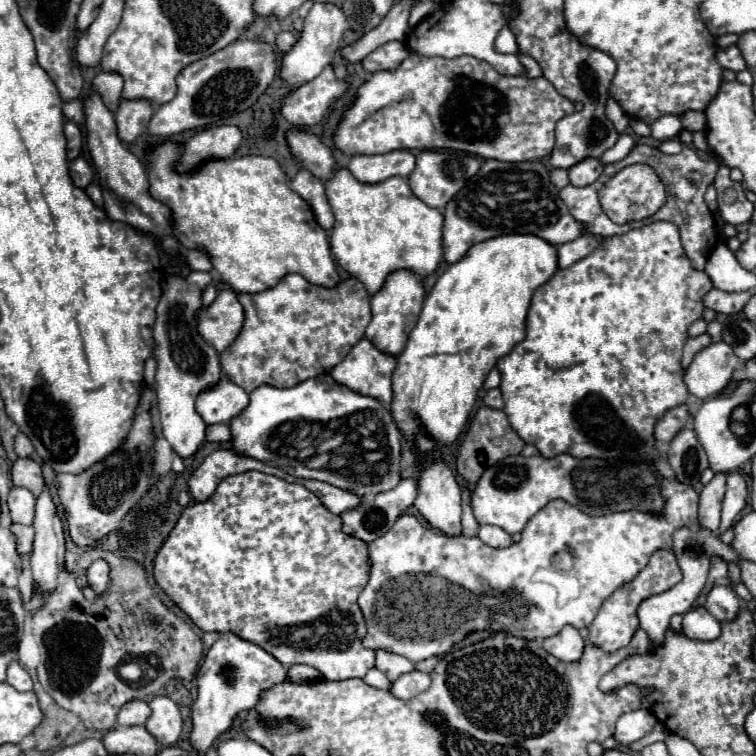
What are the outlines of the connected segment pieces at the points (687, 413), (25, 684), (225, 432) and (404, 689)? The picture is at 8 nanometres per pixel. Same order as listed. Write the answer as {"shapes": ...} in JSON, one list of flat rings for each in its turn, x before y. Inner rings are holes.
{"shapes":[[[680,405,680,407,670,409,670,411,656,423,656,431,654,431,656,441,658,441,658,443,668,443,668,441,672,441,672,437,674,437,680,429,688,427,690,423,692,423,692,411,690,411,688,405]],[[18,661,8,665,8,683,18,691,32,691,32,679]],[[216,423,206,427,206,441,216,441,216,443,224,443,230,439,230,429,226,423]],[[412,671,412,673,406,673,402,677,398,677,394,683,392,683,392,689,390,693,394,693,396,697,400,699,412,699,416,697,418,693,426,691,430,687,432,679,428,673,422,673,422,671]]]}

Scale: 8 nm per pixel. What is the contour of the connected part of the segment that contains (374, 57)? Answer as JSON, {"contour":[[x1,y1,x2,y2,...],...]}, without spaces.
{"contour":[[388,41,388,43,380,45,376,51,372,51,362,63,364,63,366,71,374,73,380,69,396,69,408,55,410,55,410,51,406,49,404,41]]}

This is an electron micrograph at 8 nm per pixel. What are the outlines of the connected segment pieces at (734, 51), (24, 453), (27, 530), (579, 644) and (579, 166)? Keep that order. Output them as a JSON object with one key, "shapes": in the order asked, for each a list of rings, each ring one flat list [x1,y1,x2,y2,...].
{"shapes":[[[732,45,728,49,720,49,716,55,716,61,722,69,732,69,732,71,744,71,746,69,746,63,744,63,736,45]],[[18,433,16,441,14,441,14,449,16,449,18,457,30,457,30,453,34,451,34,445,30,443,30,439,24,433]],[[12,525,12,533,16,535,18,543,18,553,30,553,32,551,32,541,34,541,34,527,28,525]],[[570,625,564,627,556,637,544,639,544,649,548,653,552,653,556,659,566,661,566,663,578,661,582,657,582,653,584,653,584,647,586,647,586,643,580,637,578,629,570,627]],[[584,159,568,169,570,185,576,185,576,187,592,185,602,175,602,169,604,169,604,165,598,159]]]}

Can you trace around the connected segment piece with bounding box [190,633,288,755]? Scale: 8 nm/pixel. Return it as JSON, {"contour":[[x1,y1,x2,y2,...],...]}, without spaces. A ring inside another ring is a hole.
{"contour":[[224,633,210,647,198,669,198,699,192,705,194,729,190,735,194,749,204,755,216,737,230,727,236,713,252,709,264,689,286,681,286,673,288,669,284,669,284,665,266,653,260,645,244,641,234,633]]}

